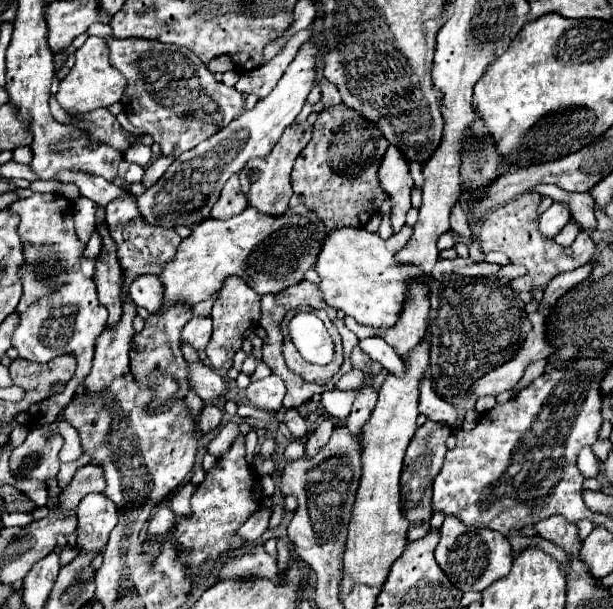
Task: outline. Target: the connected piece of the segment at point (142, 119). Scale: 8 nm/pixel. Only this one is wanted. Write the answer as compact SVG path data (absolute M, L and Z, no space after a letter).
M109 38L109 50L111 50L111 64L127 78L127 90L125 98L121 98L123 112L129 116L129 122L135 128L145 130L153 140L161 146L163 154L179 156L185 150L195 148L199 142L213 136L217 130L225 128L231 120L235 120L243 112L245 96L239 94L233 86L225 86L223 82L217 82L213 74L207 70L207 66L185 46L175 44L161 44L157 40L141 40L141 38Z

